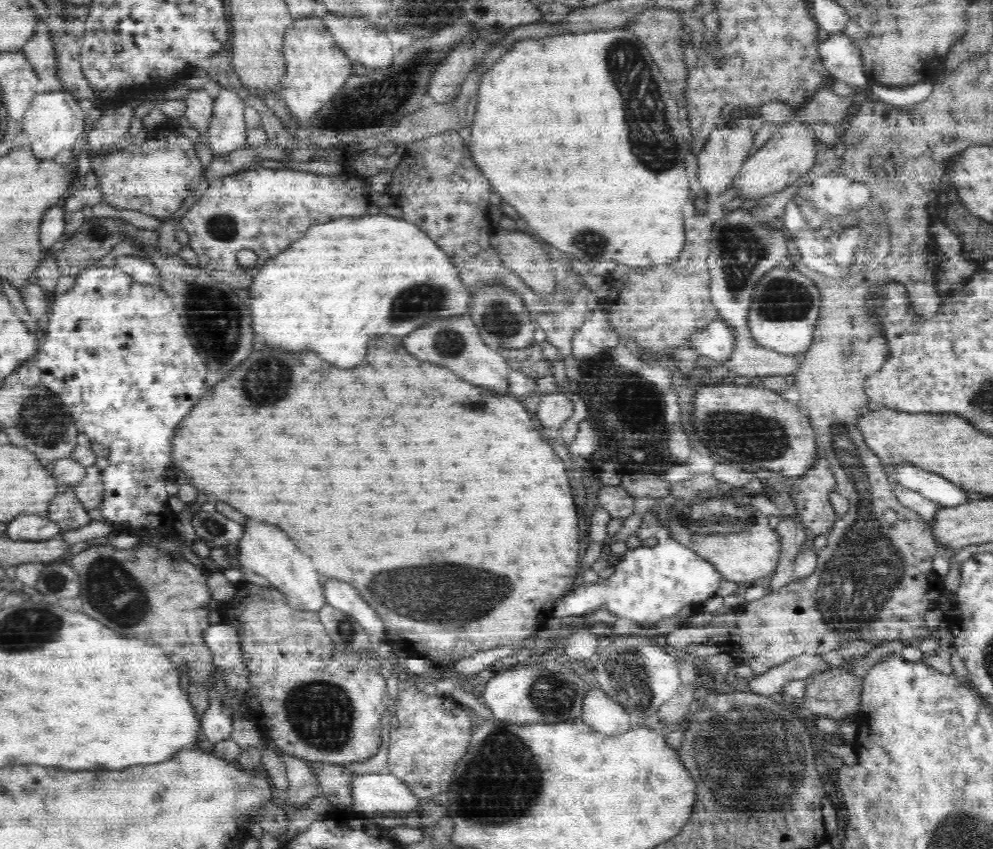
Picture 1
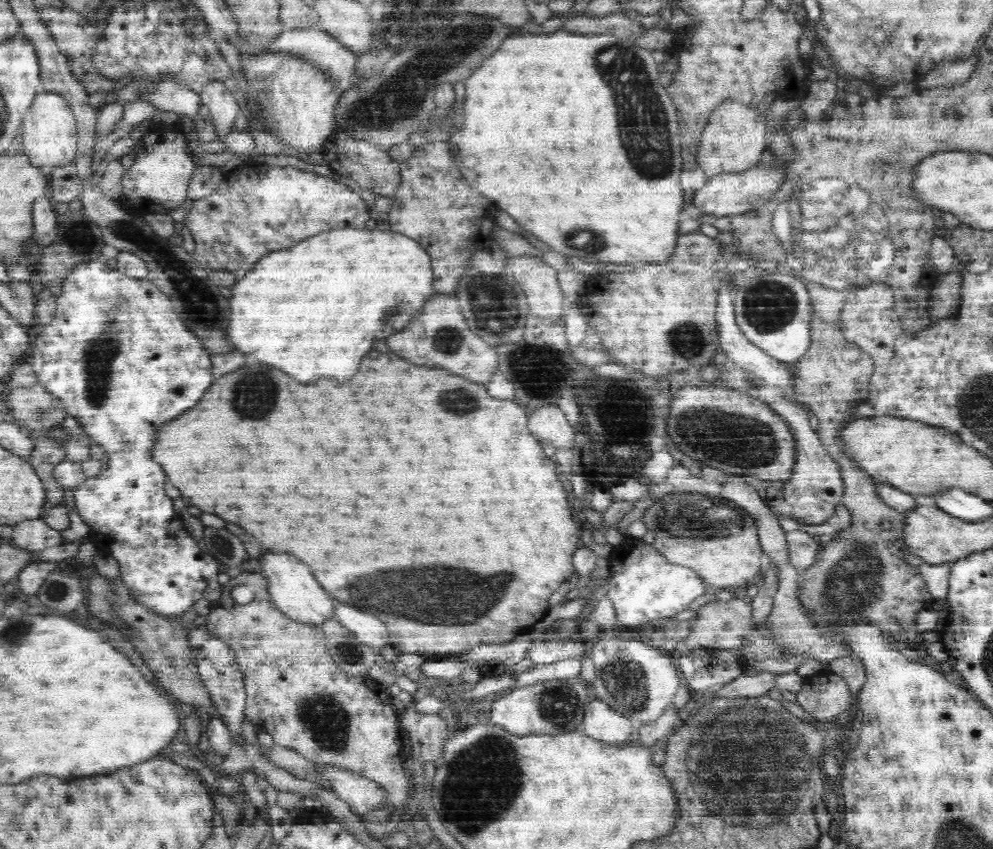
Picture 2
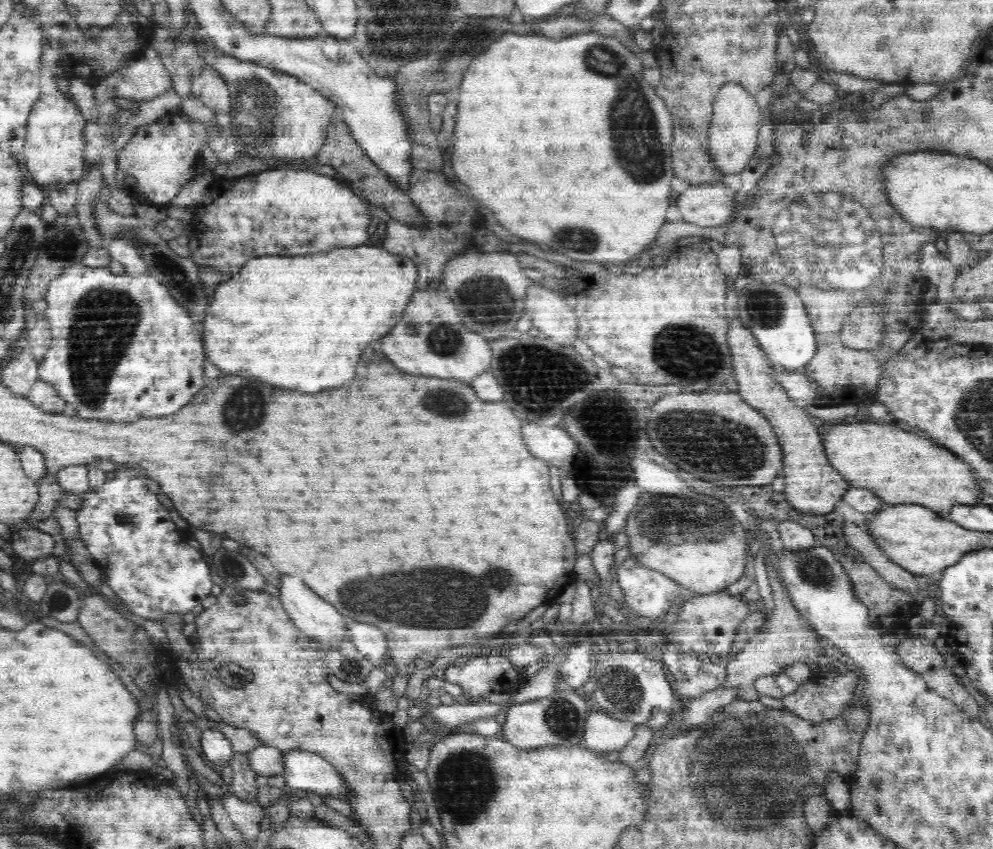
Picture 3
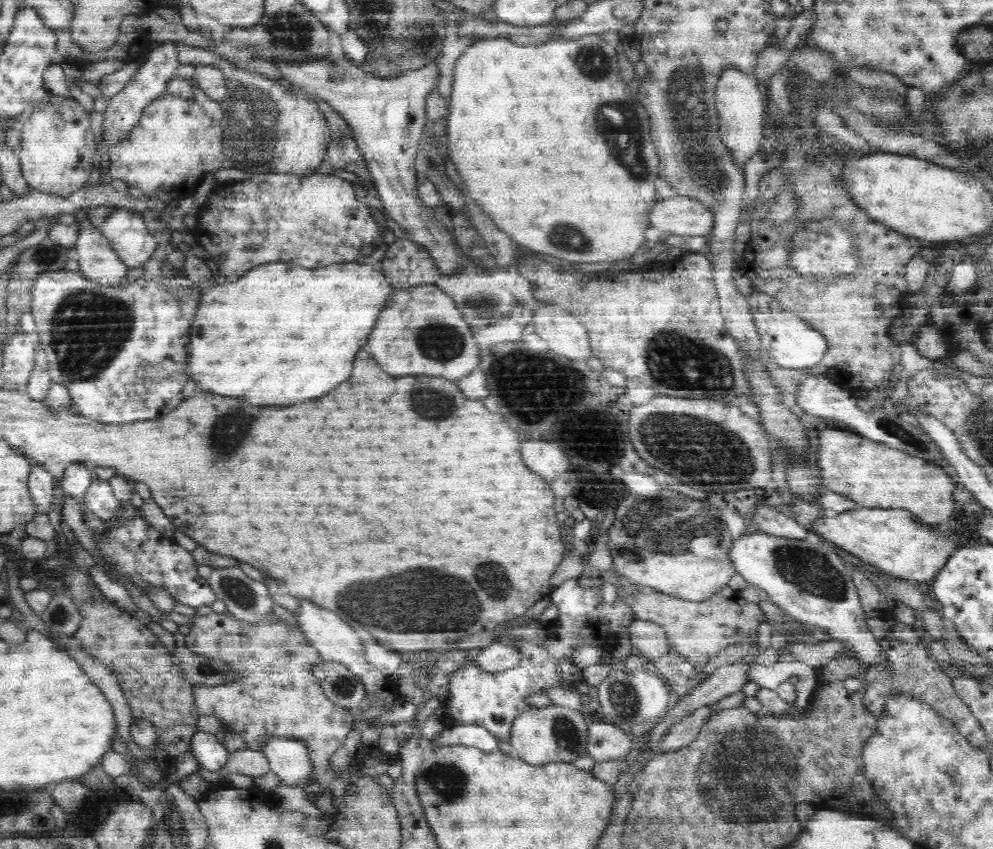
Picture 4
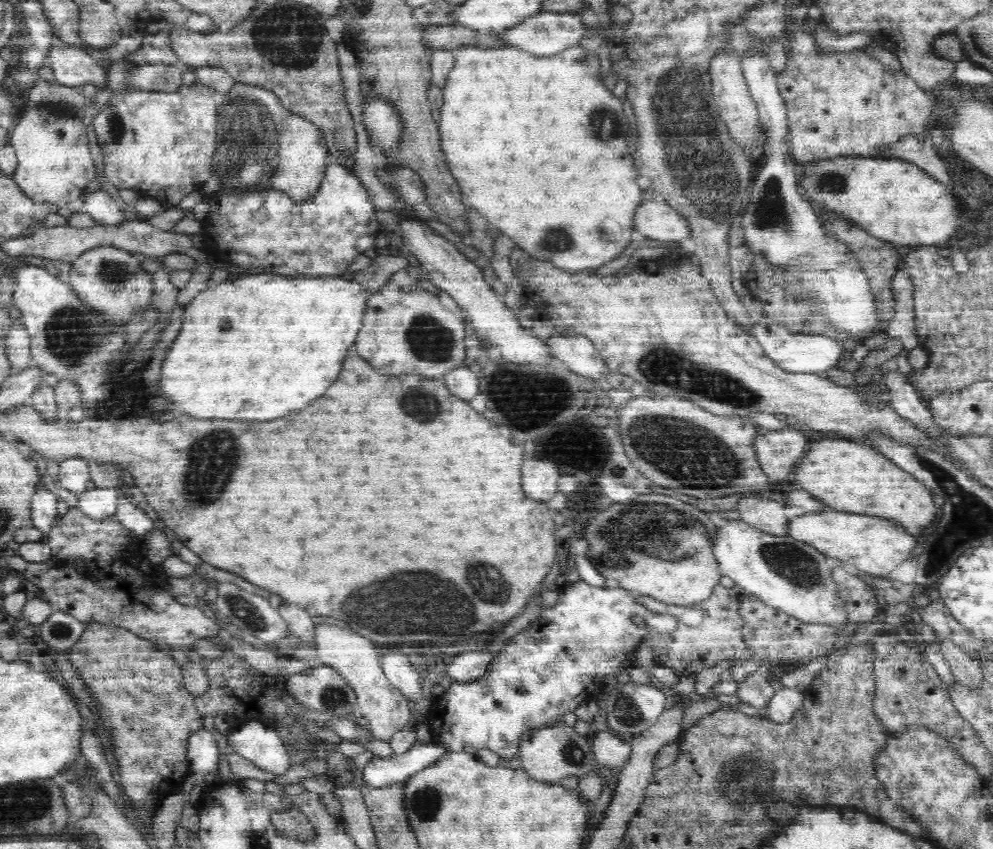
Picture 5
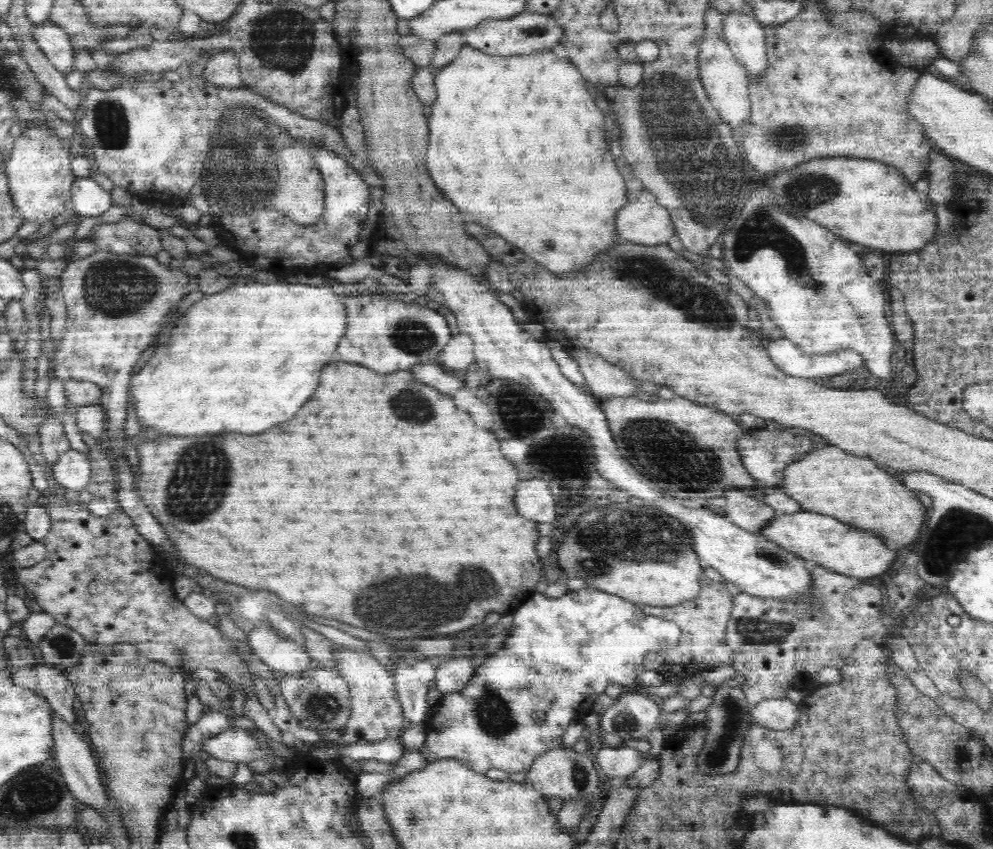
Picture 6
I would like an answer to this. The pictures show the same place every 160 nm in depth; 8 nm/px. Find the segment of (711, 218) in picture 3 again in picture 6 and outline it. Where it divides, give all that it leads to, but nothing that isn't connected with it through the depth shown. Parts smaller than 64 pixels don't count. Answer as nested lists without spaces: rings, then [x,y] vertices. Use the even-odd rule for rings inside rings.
[[[628,202],[618,210],[615,220],[617,238],[630,243],[664,245],[677,235],[668,210],[657,202]]]

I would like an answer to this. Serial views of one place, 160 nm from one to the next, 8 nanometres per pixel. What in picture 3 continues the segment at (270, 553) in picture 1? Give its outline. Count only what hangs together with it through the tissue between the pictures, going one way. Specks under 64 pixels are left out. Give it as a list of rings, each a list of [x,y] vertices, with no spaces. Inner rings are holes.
[[[282,576],[279,590],[279,599],[285,614],[304,634],[321,642],[323,646],[340,646],[342,640],[348,637],[346,617],[341,615],[335,606],[330,606],[326,600],[310,592],[300,576]]]

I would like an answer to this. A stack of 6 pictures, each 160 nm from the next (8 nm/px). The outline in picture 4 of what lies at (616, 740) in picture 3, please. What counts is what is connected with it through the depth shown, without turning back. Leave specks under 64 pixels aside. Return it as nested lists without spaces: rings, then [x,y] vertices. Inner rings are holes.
[[[589,722],[587,752],[597,763],[626,756],[634,747],[628,732],[614,724]]]

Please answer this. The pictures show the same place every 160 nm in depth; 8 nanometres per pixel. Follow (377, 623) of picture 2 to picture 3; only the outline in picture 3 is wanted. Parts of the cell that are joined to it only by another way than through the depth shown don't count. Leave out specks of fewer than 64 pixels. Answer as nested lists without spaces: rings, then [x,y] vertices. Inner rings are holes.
[[[347,620],[347,636],[358,652],[375,666],[385,666],[389,656],[386,635],[373,624]]]

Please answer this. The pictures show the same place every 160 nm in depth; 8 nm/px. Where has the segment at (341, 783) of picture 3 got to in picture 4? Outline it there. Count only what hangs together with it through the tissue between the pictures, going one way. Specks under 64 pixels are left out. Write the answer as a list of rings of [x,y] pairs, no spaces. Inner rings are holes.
[[[268,737],[267,744],[263,746],[261,753],[266,757],[270,770],[280,777],[284,784],[307,786],[313,781],[313,770],[311,769],[311,758],[307,748],[302,741],[285,739],[282,737]],[[308,776],[312,779],[308,783]]]

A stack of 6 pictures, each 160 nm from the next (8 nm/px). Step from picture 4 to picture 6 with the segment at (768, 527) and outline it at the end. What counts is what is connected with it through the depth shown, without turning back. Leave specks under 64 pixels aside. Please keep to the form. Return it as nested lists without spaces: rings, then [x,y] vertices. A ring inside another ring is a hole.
[[[728,489],[723,497],[726,500],[725,516],[744,530],[758,533],[772,517],[777,516],[771,506],[755,497],[745,496],[741,489]]]

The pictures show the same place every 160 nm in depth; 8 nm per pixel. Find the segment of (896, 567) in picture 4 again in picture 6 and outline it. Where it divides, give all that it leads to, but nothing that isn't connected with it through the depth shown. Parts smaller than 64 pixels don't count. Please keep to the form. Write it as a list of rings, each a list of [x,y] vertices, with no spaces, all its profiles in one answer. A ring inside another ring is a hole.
[[[800,511],[796,514],[772,517],[758,532],[764,538],[779,543],[792,554],[798,554],[808,565],[815,565],[846,574],[854,578],[868,579],[884,574],[895,560],[901,560],[903,553],[892,550],[872,530],[840,522],[832,515]]]

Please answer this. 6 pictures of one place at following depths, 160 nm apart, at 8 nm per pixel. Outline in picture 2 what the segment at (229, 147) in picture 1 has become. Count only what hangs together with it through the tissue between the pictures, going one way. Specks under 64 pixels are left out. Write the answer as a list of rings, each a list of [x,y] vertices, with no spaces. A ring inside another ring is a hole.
[[[210,81],[198,86],[201,104],[209,108],[209,116],[218,139],[224,138],[232,130],[239,106],[228,93],[228,87],[221,81]]]

